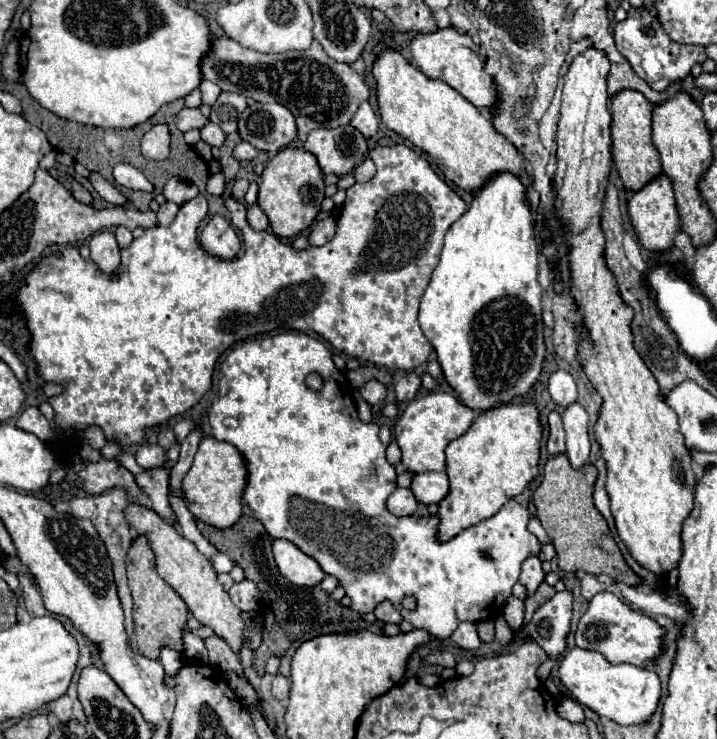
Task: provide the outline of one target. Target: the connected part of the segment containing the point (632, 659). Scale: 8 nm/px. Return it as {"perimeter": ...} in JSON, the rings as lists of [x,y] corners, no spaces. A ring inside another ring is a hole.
{"perimeter":[[[598,592],[590,604],[588,610],[582,614],[578,628],[576,628],[576,646],[586,650],[598,650],[610,664],[634,664],[642,666],[648,660],[654,660],[660,656],[660,640],[664,630],[644,614],[638,614],[628,604],[624,604],[620,598],[616,598],[610,592]]]}

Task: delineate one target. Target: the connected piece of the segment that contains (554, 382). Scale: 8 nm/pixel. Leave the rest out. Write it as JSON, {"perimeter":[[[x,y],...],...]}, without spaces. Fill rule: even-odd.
{"perimeter":[[[556,370],[548,380],[550,396],[560,406],[570,406],[576,402],[576,382],[566,370]]]}

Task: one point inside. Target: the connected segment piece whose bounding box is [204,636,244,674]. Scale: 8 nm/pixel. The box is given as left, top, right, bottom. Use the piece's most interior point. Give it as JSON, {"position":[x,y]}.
{"position":[220,656]}

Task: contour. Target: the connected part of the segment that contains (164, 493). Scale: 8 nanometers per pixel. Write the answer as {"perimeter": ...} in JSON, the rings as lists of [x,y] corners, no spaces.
{"perimeter":[[[174,444],[168,452],[166,452],[166,464],[162,464],[162,468],[150,468],[144,470],[142,474],[138,474],[134,480],[138,484],[138,488],[150,496],[152,500],[152,510],[156,514],[160,514],[164,520],[168,522],[176,522],[174,512],[170,510],[168,504],[168,476],[170,476],[170,468],[176,464],[178,460],[178,444]]]}

